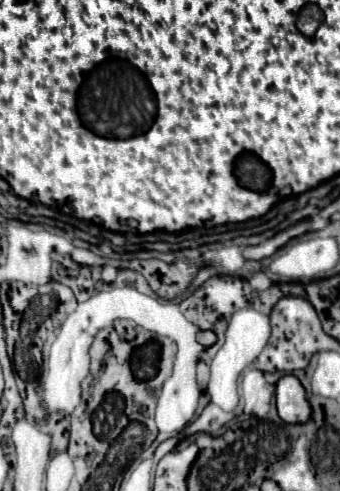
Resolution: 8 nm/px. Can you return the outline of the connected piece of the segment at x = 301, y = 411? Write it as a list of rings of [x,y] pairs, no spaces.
[[[283,375],[275,385],[277,413],[285,423],[305,423],[311,415],[311,407],[305,397],[305,389],[295,375]]]

